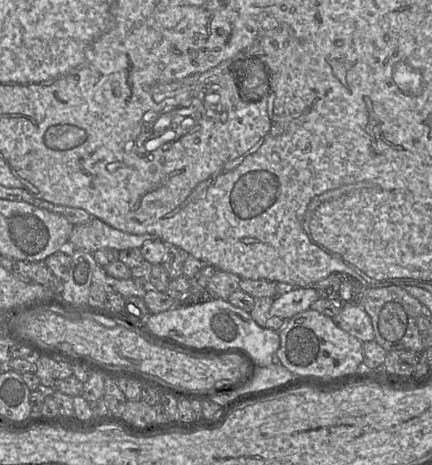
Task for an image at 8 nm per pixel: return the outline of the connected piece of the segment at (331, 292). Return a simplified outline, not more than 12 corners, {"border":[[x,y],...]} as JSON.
{"border":[[346,273],[313,284],[320,298],[359,305],[364,287]]}

